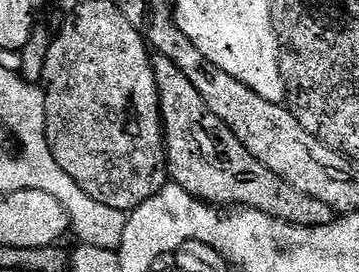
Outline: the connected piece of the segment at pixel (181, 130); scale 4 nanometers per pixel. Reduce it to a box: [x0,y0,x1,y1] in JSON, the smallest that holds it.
[152,54,336,226]

